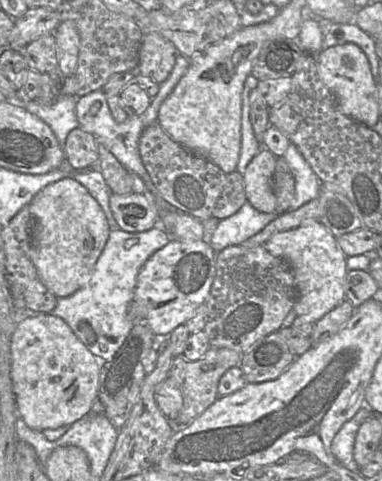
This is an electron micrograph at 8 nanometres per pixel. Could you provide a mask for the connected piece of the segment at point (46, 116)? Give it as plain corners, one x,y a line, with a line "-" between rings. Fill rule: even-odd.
60,95
51,105
32,100
21,100
18,105
23,105
28,112
48,124
64,149
70,131
79,128
76,116
77,100
77,96

